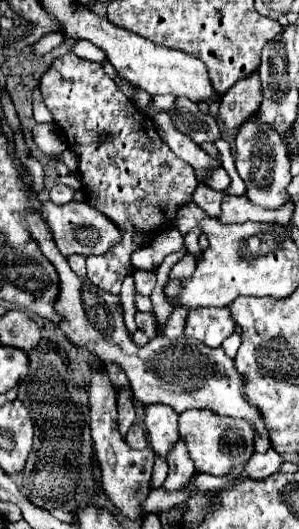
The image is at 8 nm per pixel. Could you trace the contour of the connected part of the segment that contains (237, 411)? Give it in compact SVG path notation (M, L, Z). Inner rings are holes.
M29 209L25 213L25 223L27 223L27 229L31 233L31 237L37 241L37 245L41 247L43 255L55 265L57 269L57 275L59 275L59 295L57 295L57 301L55 301L55 311L61 315L61 321L59 321L59 327L61 331L75 343L75 345L81 345L81 347L87 347L93 355L97 355L103 363L107 361L117 361L123 371L127 373L127 379L131 381L131 387L133 387L133 393L135 393L135 399L145 403L145 405L153 405L153 403L163 403L163 405L169 405L173 411L177 413L183 413L183 411L189 411L189 409L209 409L211 413L219 415L219 417L241 417L245 421L249 421L249 425L253 427L255 431L255 451L257 453L267 453L269 451L269 431L265 431L265 423L261 421L261 413L257 409L253 409L249 403L245 403L245 397L241 395L241 377L237 375L237 371L233 371L233 359L229 359L225 355L225 351L221 347L217 349L211 349L211 347L205 347L203 343L197 343L195 339L189 339L189 337L179 337L179 339L167 339L163 335L157 335L155 339L151 339L145 347L137 347L133 341L131 341L131 335L123 323L123 311L121 311L121 303L119 303L119 295L113 295L113 293L107 293L107 291L101 291L97 289L89 279L85 277L79 277L71 271L67 259L57 251L55 243L53 243L53 237L49 235L49 227L45 227L41 215L33 209Z

